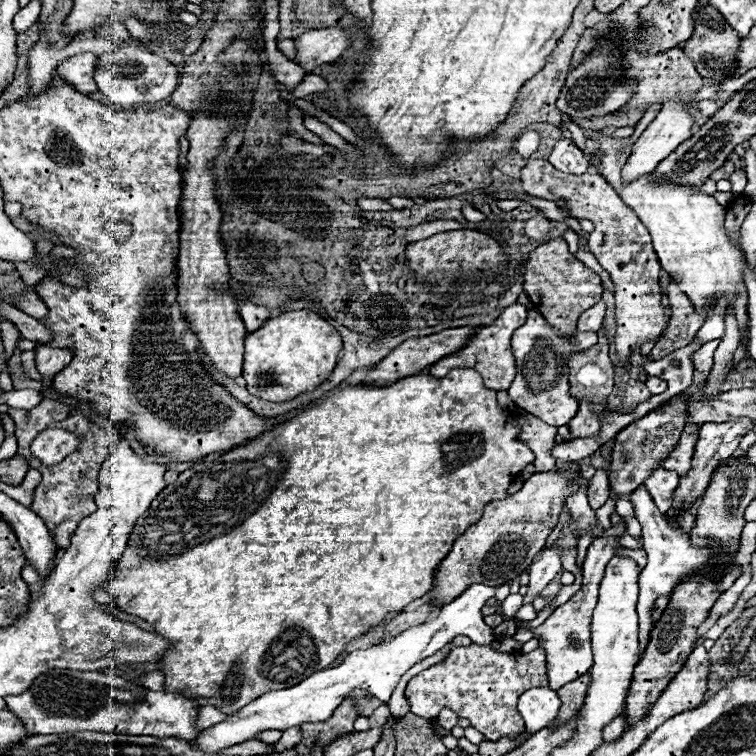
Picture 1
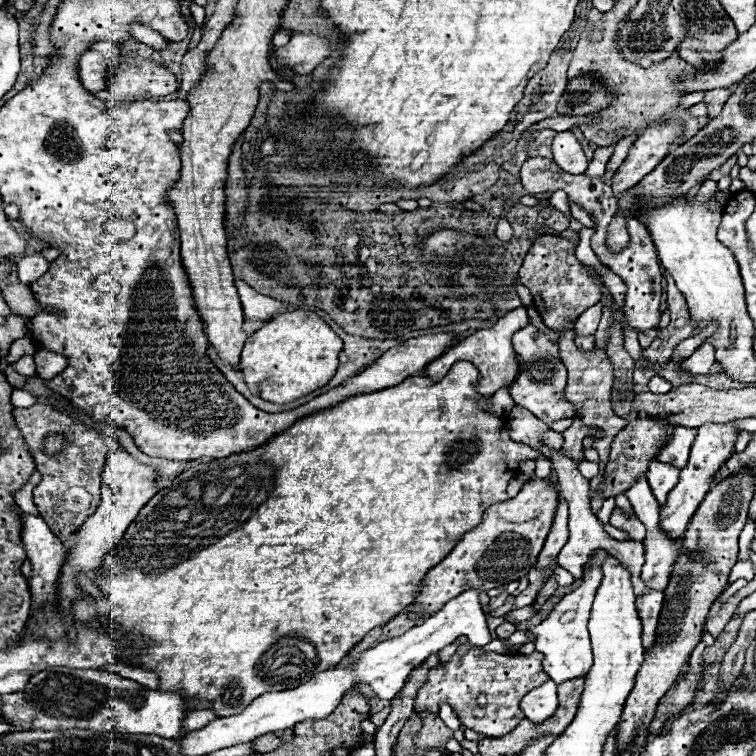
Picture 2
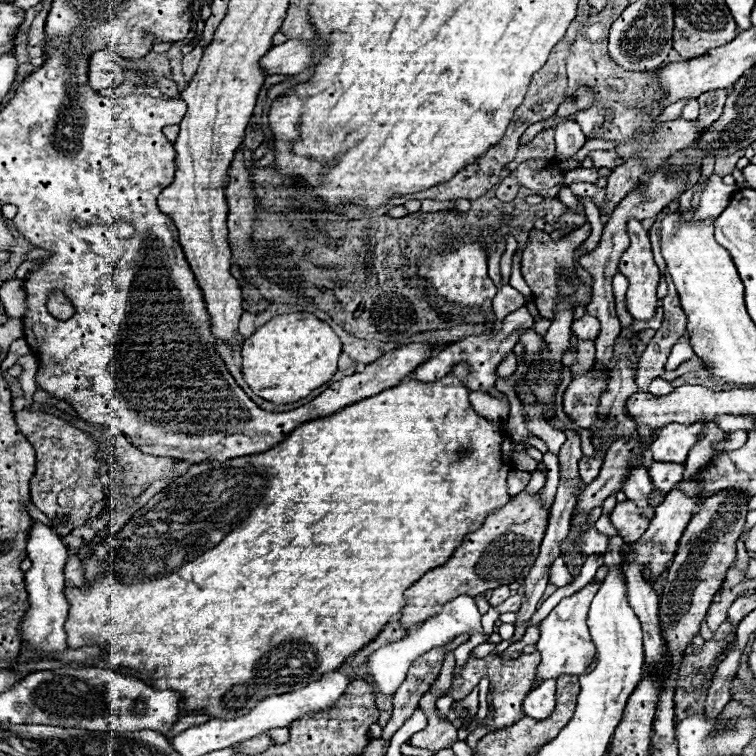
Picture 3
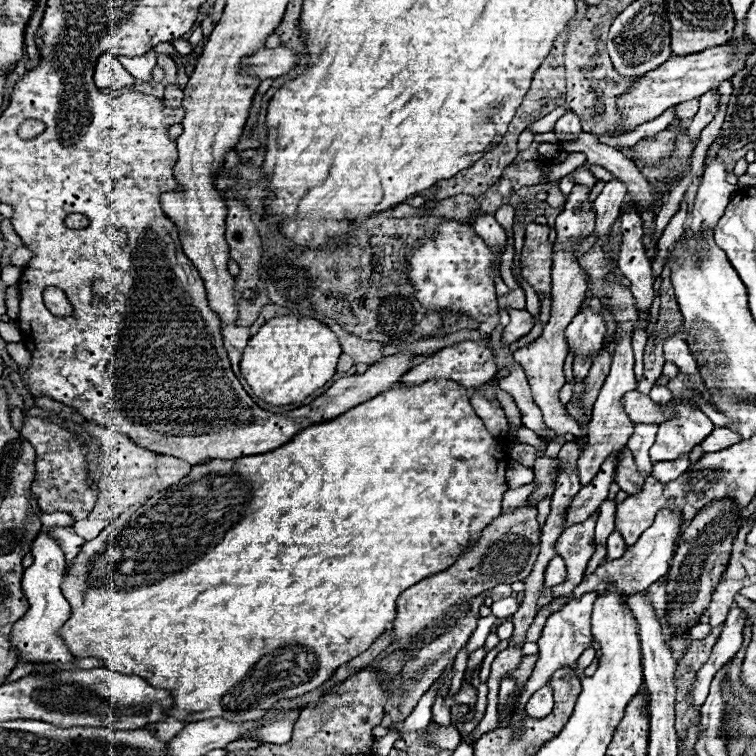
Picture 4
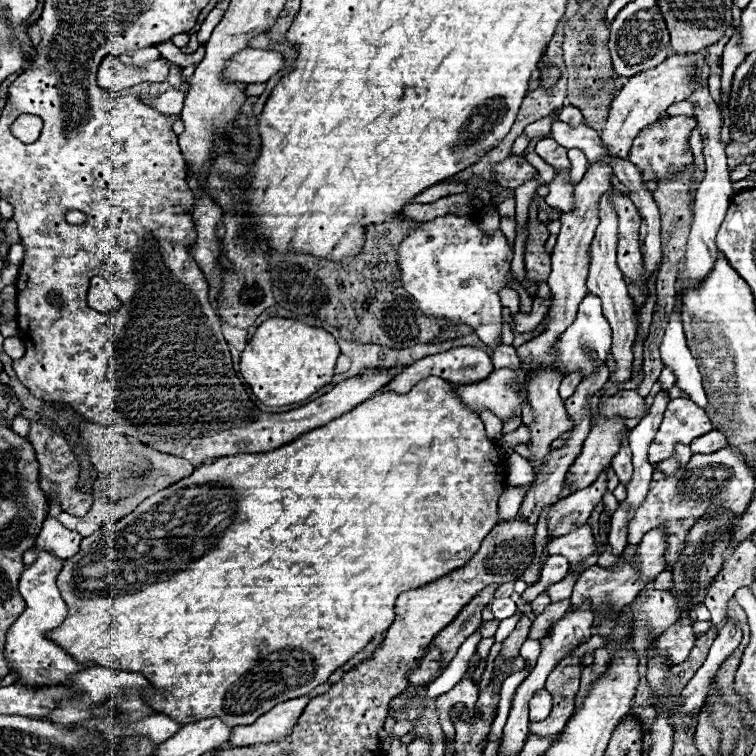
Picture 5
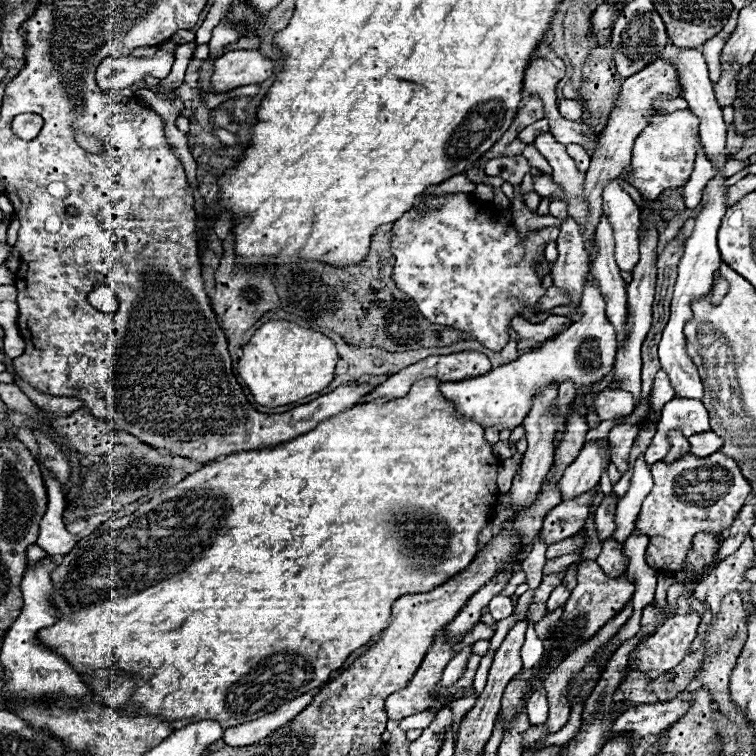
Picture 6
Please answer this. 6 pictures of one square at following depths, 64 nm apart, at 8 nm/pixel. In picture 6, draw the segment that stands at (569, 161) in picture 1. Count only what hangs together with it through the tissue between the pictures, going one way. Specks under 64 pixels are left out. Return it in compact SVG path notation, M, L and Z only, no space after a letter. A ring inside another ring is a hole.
M562 100L558 104L558 110L560 114L566 118L566 120L574 120L578 122L582 118L582 106L576 102L576 100Z

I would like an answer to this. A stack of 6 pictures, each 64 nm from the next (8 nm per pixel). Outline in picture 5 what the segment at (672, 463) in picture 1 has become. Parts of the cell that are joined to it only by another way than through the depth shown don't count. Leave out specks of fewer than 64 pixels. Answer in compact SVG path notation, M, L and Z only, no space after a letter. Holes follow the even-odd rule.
M676 398L670 400L662 426L650 444L648 458L652 464L658 464L660 460L666 460L674 454L676 444L692 444L698 436L704 436L712 430L712 422L708 414L694 404L690 398Z

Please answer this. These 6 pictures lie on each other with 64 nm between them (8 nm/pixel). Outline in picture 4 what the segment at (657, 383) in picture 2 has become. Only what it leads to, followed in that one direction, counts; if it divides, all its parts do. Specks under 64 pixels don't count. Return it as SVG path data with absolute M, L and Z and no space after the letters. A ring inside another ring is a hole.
M652 386L650 398L652 398L654 402L658 402L658 404L664 404L664 402L668 402L668 400L672 398L672 392L670 392L668 386Z

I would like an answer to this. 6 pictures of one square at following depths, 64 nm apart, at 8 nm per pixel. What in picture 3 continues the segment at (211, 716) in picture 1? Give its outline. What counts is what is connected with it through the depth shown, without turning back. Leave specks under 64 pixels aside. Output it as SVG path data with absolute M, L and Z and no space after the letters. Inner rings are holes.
M186 714L174 724L174 730L170 732L168 738L172 740L172 736L176 736L178 732L184 732L186 728L192 728L194 724L204 724L204 720L210 720L210 716L206 716L206 714Z

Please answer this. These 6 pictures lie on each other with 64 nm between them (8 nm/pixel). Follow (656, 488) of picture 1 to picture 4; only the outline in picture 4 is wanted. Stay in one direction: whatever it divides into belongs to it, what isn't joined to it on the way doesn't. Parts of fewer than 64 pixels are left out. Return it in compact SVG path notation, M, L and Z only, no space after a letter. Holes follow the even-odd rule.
M688 454L678 458L678 460L670 460L670 462L656 462L652 466L652 476L662 482L662 484L668 484L670 480L676 480L682 472L686 472L686 468L690 466L688 462Z

